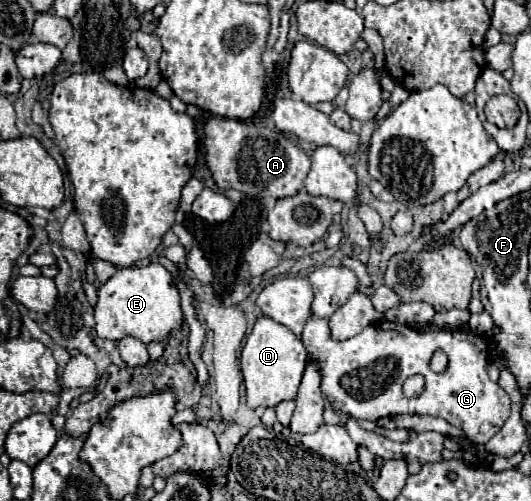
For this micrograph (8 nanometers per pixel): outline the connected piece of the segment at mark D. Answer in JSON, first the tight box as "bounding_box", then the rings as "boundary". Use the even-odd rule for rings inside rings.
{"bounding_box":[240,315,308,407],"boundary":[[[262,315],[256,319],[252,333],[246,339],[246,345],[240,355],[240,369],[244,375],[246,403],[248,407],[274,407],[280,401],[294,399],[308,365],[308,351],[300,337],[288,331],[284,325]]]}

